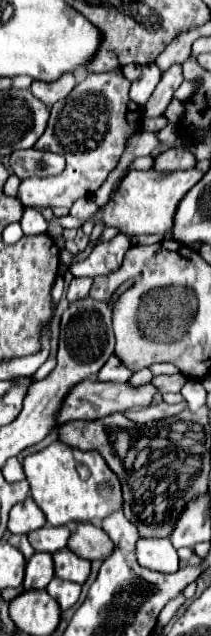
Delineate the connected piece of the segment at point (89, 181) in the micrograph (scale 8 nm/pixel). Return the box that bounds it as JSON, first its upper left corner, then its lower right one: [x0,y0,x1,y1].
[19,73,139,207]

